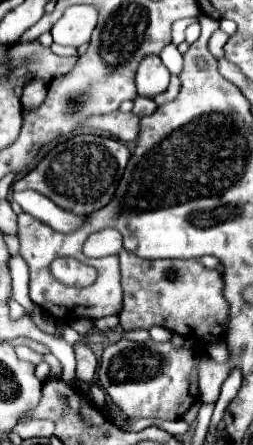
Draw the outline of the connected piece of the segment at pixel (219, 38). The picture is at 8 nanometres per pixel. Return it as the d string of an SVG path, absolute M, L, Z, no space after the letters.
M222 29L214 31L214 35L210 37L208 47L210 47L210 53L212 53L216 59L224 59L224 45L226 45L226 41L228 41L228 35L226 35Z

